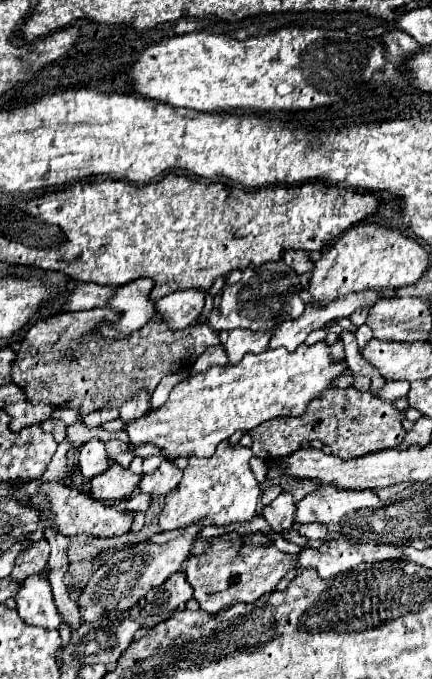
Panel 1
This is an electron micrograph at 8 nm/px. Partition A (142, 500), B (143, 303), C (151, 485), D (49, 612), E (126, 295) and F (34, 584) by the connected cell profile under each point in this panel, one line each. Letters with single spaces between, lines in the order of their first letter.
A
B E
C
D F

